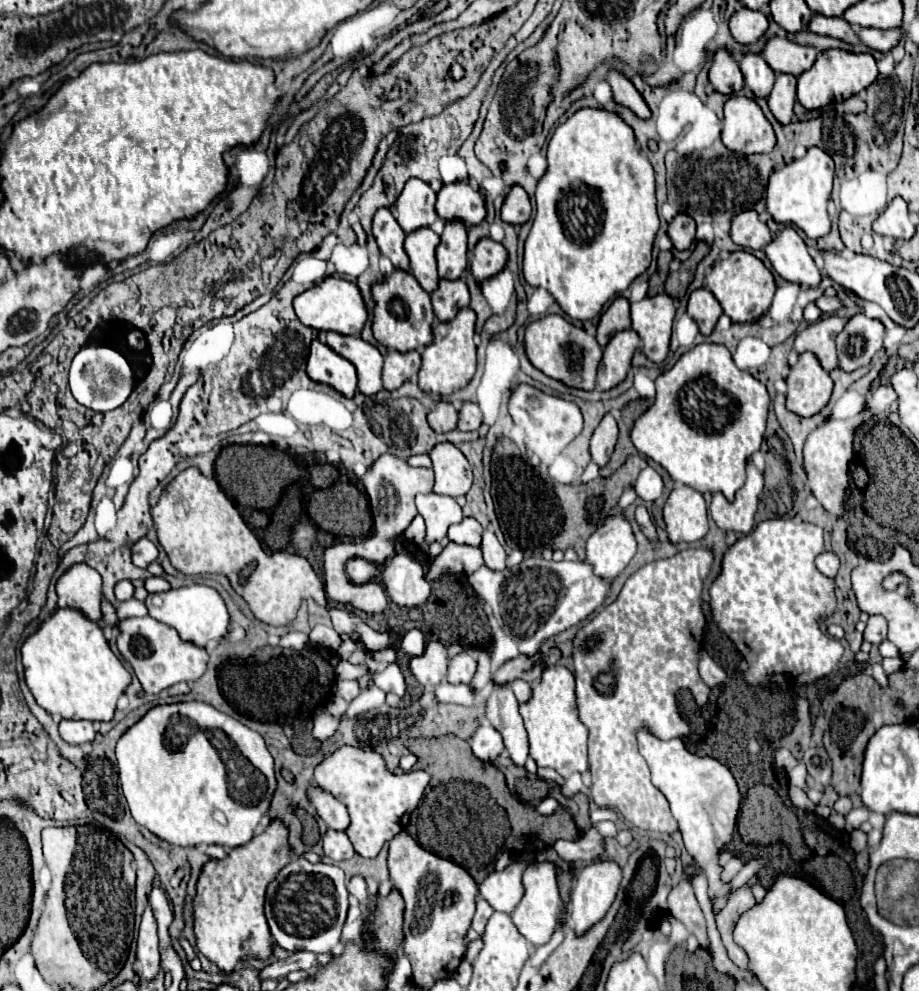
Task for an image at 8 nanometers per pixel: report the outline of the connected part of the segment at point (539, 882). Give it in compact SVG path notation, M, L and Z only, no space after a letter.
M532 862L526 872L524 872L524 898L512 912L512 920L520 934L530 940L534 946L542 946L550 940L550 936L556 930L558 922L558 912L560 912L560 890L558 890L558 876L560 876L560 866L554 862Z

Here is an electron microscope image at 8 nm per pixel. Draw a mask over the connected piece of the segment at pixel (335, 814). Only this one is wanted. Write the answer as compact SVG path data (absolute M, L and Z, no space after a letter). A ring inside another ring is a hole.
M316 784L308 786L308 798L312 800L312 806L320 814L320 818L328 824L328 828L334 830L346 830L350 824L346 806L338 802L330 792L324 792L322 788L316 788Z

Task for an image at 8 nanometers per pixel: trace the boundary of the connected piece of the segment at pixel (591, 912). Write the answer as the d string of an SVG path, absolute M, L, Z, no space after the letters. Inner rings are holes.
M608 858L594 860L580 870L570 900L570 920L576 934L584 934L604 918L616 898L620 878L620 866Z

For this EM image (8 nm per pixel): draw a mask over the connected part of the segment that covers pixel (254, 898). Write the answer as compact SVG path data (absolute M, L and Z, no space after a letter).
M270 820L248 844L232 848L222 860L208 860L196 882L194 896L194 936L198 950L220 970L232 972L242 966L244 956L270 956L270 930L264 918L264 892L276 872L288 864L292 848L288 848L288 828Z

